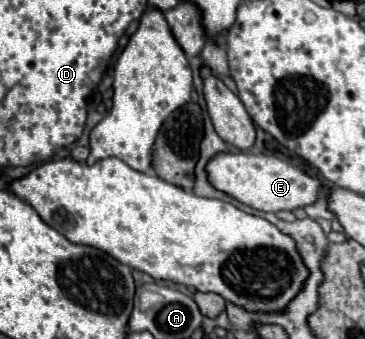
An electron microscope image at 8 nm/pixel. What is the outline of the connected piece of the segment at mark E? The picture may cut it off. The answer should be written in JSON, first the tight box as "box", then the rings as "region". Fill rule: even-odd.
{"box":[207,152,323,212],"region":[[[221,152],[207,164],[211,184],[237,198],[239,202],[261,210],[261,212],[279,212],[279,210],[295,210],[315,204],[323,184],[317,176],[311,176],[299,166],[293,166],[287,160],[281,160],[271,154],[251,154],[251,152]]]}

